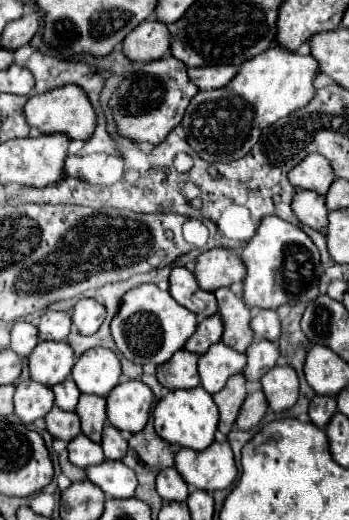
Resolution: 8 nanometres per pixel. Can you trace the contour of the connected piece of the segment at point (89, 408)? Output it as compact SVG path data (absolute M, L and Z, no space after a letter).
M82 394L76 406L76 414L82 422L82 432L92 440L100 442L100 432L106 420L106 400L94 394Z

